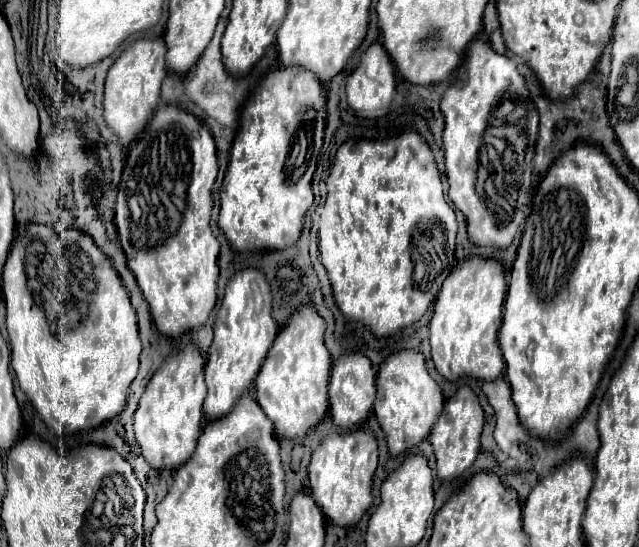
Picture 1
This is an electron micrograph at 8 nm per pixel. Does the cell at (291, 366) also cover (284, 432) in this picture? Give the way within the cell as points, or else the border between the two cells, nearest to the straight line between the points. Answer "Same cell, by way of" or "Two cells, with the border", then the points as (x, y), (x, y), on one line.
Same cell, by way of (278, 380), (283, 415)

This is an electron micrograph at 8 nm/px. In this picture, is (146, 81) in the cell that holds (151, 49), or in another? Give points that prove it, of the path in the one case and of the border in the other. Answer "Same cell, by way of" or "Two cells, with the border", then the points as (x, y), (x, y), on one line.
Same cell, by way of (141, 64)

